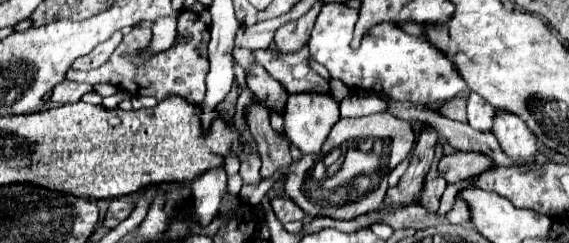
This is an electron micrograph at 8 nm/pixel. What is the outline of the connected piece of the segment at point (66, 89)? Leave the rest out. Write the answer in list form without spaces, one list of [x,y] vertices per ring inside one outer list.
[[[64,80],[60,84],[56,84],[52,88],[52,96],[50,100],[56,102],[56,104],[68,104],[68,102],[78,102],[82,94],[94,90],[92,86],[88,84],[78,84],[78,82],[70,82],[70,80]]]

